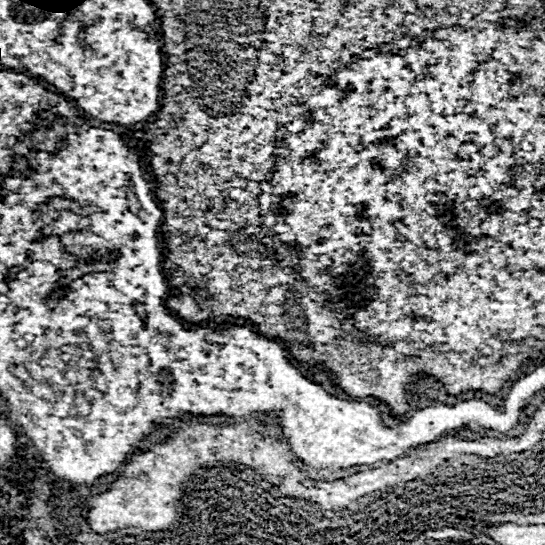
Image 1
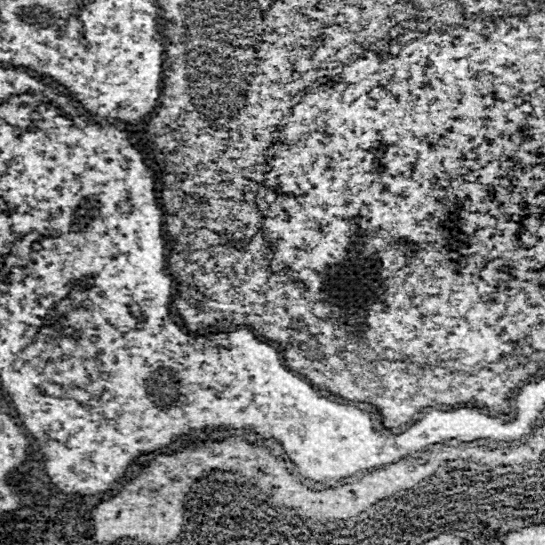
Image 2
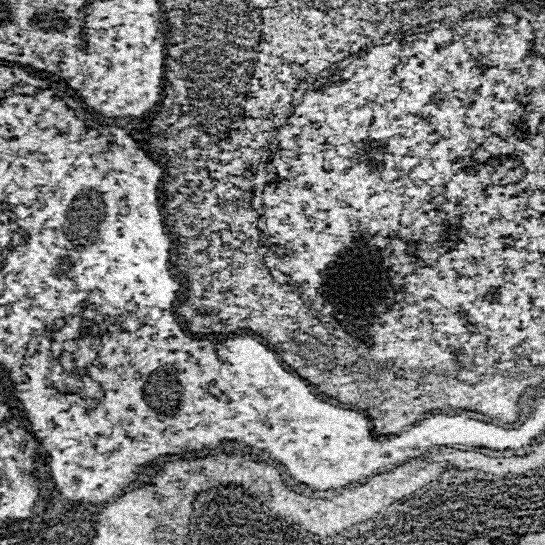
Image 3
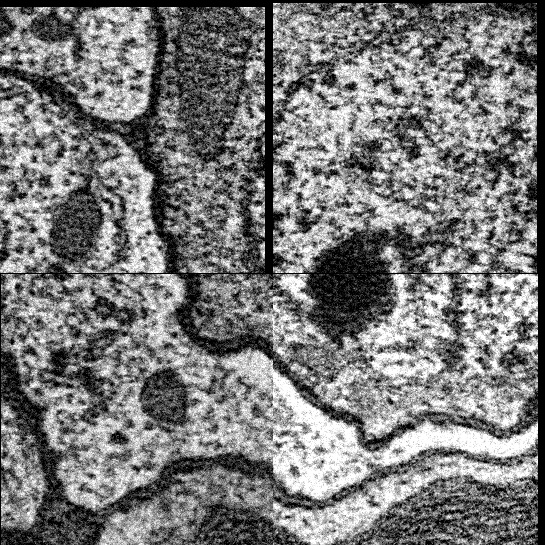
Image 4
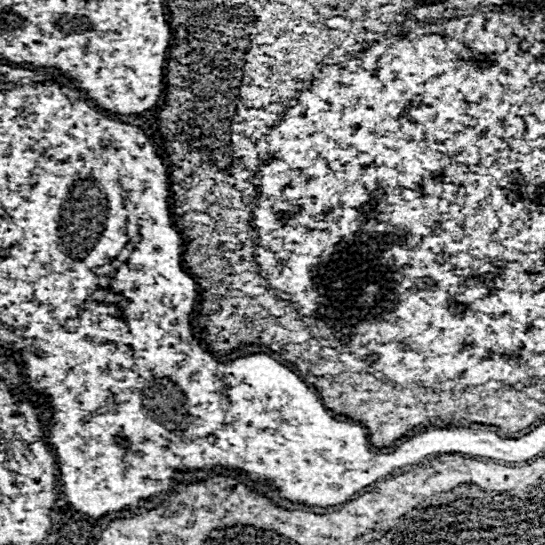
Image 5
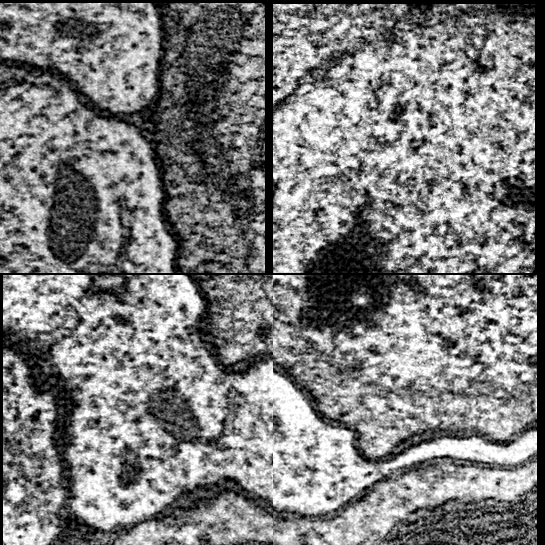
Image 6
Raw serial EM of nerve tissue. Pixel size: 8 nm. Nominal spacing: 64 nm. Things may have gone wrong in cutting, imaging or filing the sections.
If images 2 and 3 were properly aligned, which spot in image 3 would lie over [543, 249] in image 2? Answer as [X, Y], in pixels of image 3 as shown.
[543, 249]

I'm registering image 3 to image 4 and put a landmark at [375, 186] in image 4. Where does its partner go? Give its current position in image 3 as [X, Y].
[383, 184]

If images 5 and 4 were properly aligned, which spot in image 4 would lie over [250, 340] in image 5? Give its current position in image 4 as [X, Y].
[251, 341]

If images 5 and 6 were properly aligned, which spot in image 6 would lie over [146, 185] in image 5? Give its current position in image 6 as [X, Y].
[138, 187]

